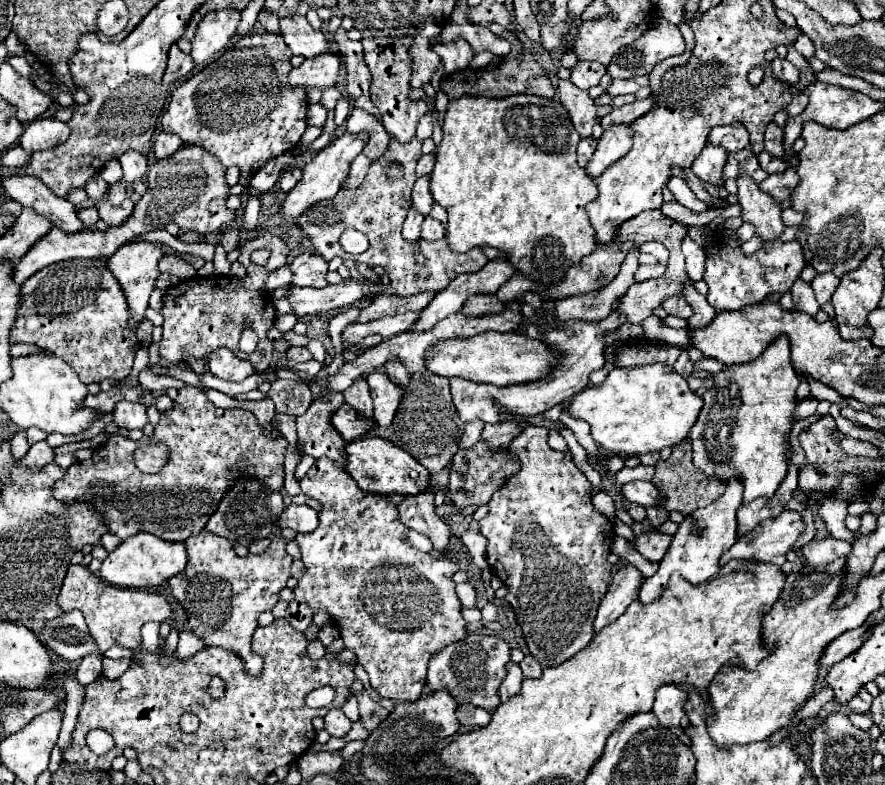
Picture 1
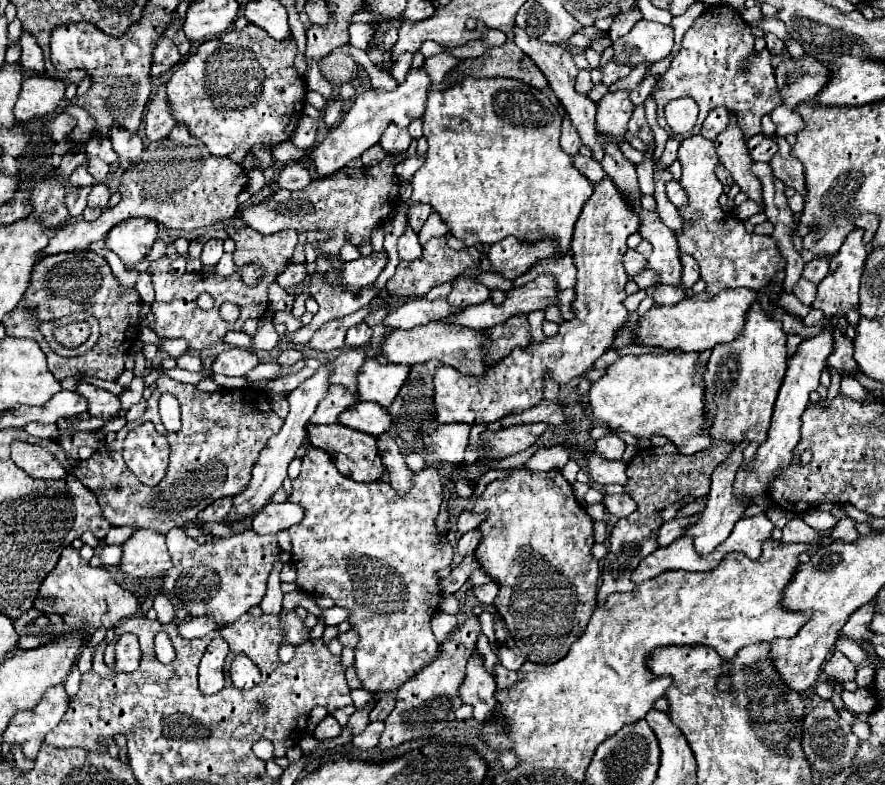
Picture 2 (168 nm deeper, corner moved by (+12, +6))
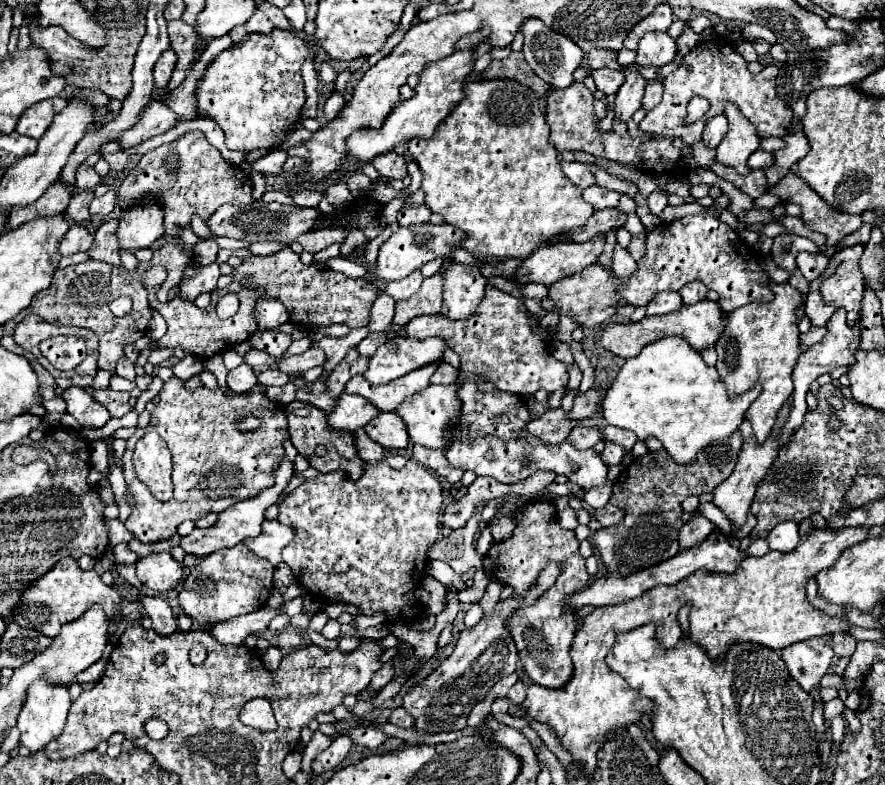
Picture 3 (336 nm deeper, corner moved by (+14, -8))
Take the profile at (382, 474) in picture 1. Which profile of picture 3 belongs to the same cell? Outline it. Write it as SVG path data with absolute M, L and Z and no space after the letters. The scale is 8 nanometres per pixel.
M293 400L285 408L287 420L289 420L289 434L291 442L297 448L301 456L309 460L309 464L319 470L319 472L337 472L341 470L349 480L359 480L361 472L365 472L365 462L357 456L357 446L355 446L355 436L353 432L337 432L327 428L325 412L315 408L313 404L305 404L299 400Z

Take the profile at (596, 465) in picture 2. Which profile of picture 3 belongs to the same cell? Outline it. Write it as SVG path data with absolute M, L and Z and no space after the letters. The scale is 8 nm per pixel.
M463 376L457 378L461 388L459 388L459 400L461 400L461 422L459 426L453 430L455 440L453 444L447 448L447 460L461 470L471 470L477 476L491 476L503 484L515 484L531 474L535 474L537 470L553 470L557 474L565 474L571 482L579 484L583 490L589 488L597 488L597 486L605 486L605 484L613 484L609 480L609 468L601 462L599 454L595 450L575 450L567 440L563 444L543 444L541 440L537 440L535 436L523 434L523 426L525 422L531 420L525 402L517 400L515 394L509 392L501 392L497 390L491 382L487 380L473 380L473 382L465 382Z

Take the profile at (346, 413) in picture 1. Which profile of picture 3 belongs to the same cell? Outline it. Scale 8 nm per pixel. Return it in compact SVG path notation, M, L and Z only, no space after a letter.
M379 412L379 416L365 426L365 432L383 448L407 448L409 444L407 428L397 414Z

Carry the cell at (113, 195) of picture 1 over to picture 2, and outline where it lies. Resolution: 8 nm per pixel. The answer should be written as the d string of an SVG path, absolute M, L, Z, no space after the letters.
M89 158L87 160L87 172L95 178L95 182L103 182L109 174L109 164L105 164L99 158Z

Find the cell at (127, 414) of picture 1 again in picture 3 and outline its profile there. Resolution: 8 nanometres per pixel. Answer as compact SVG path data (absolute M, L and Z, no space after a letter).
M69 388L63 392L63 400L67 402L67 412L83 426L83 428L101 428L109 422L109 410L97 404L83 388Z

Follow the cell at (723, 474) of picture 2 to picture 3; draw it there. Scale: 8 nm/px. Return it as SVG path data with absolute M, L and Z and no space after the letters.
M785 402L785 406L779 410L779 418L777 418L777 422L775 422L775 428L773 428L773 432L769 434L769 438L765 440L763 446L757 444L749 422L743 422L741 428L739 428L741 434L743 434L743 446L741 446L741 452L739 452L739 456L737 456L735 470L731 472L731 476L729 476L727 480L723 480L723 482L713 490L713 504L715 504L715 506L729 518L729 522L731 522L733 526L737 526L737 528L745 524L745 518L747 518L747 514L749 514L749 506L751 506L755 488L757 488L757 484L765 478L771 462L777 458L777 448L779 448L779 446L777 446L773 434L779 432L777 428L781 428L781 424L785 422L785 416L787 416L787 414L789 414L789 402Z

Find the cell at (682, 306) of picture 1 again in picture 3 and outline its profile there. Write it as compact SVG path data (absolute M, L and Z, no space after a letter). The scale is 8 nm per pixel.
M659 292L649 304L647 304L647 316L661 316L675 312L683 306L683 300L677 292Z

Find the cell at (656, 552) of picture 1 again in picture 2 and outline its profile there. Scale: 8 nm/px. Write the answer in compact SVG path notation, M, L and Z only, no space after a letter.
M685 516L685 518L675 518L675 520L669 520L661 526L661 532L659 532L659 544L671 544L673 540L677 540L683 530L687 530L691 526L691 522L695 522L697 518L695 516Z

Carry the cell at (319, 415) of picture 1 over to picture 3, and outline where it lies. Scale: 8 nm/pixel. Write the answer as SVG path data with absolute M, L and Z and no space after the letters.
M341 394L339 400L335 400L333 410L327 414L327 424L333 430L355 432L355 428L363 428L377 414L377 408L369 404L365 398Z

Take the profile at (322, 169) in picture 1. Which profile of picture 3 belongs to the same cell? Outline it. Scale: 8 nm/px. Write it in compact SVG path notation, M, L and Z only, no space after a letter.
M481 28L479 32L469 34L461 42L457 42L455 54L437 60L433 64L427 64L425 72L421 72L419 76L419 84L415 86L415 96L397 102L397 106L383 120L381 128L361 128L351 134L347 142L347 158L357 162L369 162L377 154L391 152L399 144L407 144L413 138L429 138L435 132L437 124L451 112L451 108L463 100L463 80L473 68L473 60L471 60L473 46L477 46L487 36L489 36L489 28Z

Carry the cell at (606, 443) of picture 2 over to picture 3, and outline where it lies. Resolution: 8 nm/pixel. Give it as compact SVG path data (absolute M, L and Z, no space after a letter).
M607 442L607 444L605 444L605 450L603 450L599 456L601 456L601 460L603 460L607 466L615 466L615 464L621 462L623 454L625 454L625 450L623 450L621 446Z

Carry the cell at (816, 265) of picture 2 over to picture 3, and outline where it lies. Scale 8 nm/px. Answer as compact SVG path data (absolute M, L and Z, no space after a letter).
M799 252L797 254L797 268L805 276L807 282L817 280L829 264L829 258L823 254L809 254L809 252Z

